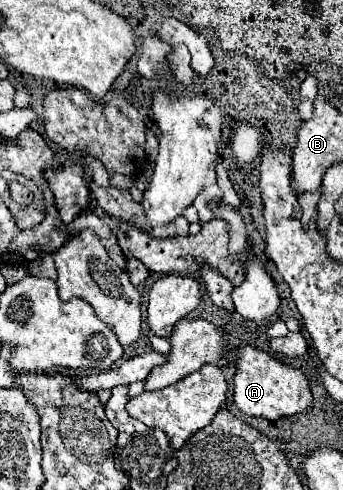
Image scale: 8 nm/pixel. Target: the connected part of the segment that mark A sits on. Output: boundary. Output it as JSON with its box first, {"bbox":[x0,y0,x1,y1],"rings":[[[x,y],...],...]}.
{"bbox":[234,345,312,421],"rings":[[[240,345],[234,363],[234,405],[242,413],[274,421],[280,417],[302,413],[310,405],[312,393],[308,387],[308,379],[298,369],[292,369],[274,355],[268,355],[250,345]]]}

